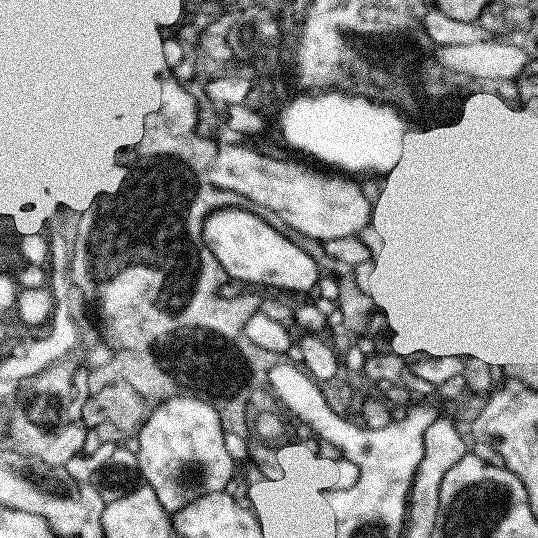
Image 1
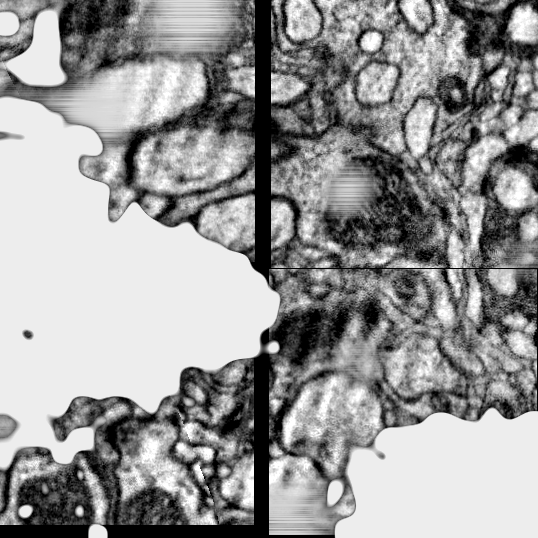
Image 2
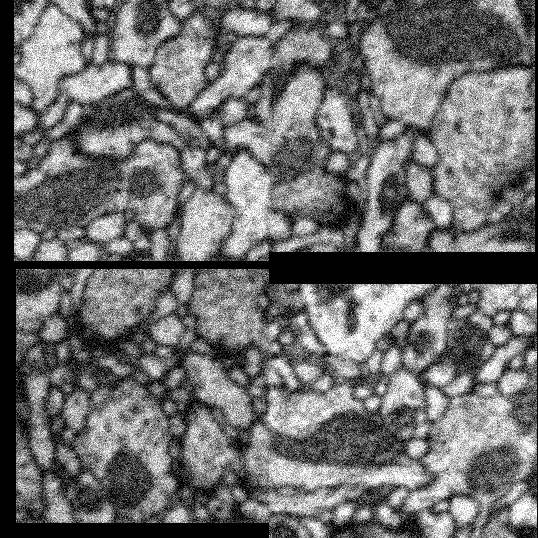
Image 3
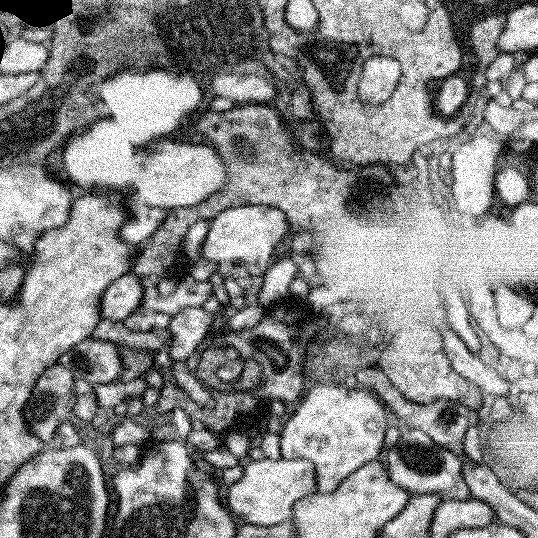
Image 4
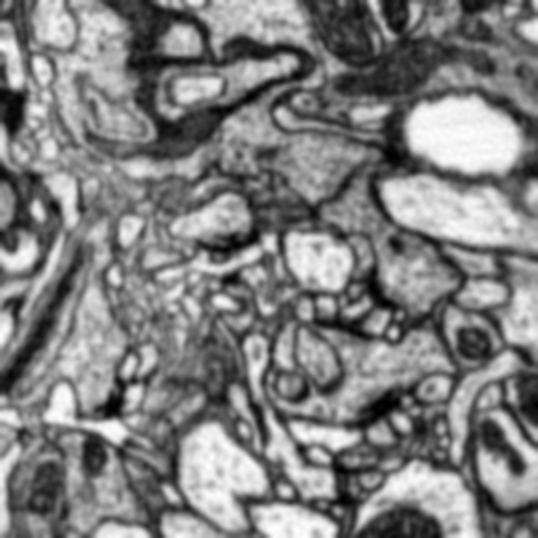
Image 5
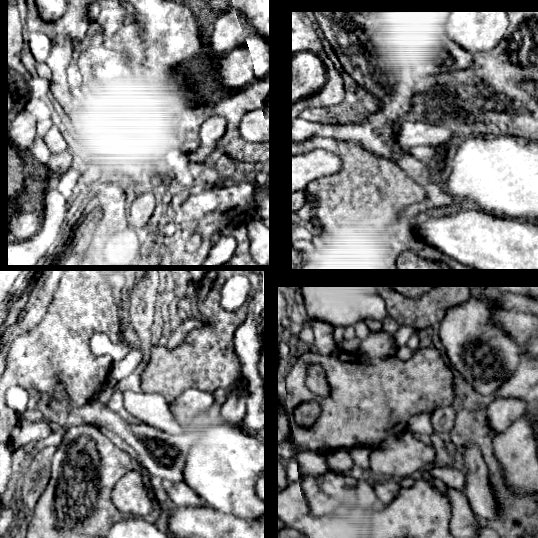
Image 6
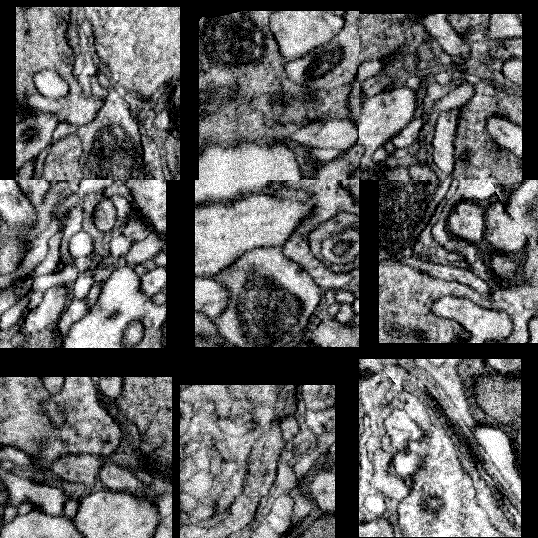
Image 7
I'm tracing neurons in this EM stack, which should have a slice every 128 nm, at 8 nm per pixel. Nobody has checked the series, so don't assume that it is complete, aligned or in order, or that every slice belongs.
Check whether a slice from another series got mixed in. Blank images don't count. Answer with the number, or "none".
3

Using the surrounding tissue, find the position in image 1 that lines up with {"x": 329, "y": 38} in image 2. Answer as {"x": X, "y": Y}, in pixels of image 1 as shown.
{"x": 221, "y": 54}

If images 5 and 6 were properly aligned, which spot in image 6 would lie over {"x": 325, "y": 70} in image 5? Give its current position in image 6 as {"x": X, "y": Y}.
{"x": 336, "y": 79}

